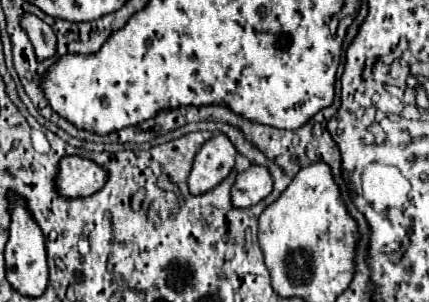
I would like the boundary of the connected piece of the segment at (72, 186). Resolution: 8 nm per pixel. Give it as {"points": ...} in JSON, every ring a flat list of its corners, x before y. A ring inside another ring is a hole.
{"points":[[65,156,59,162,57,188,67,198,79,198,101,190,107,178,109,172,101,164,83,156]]}

